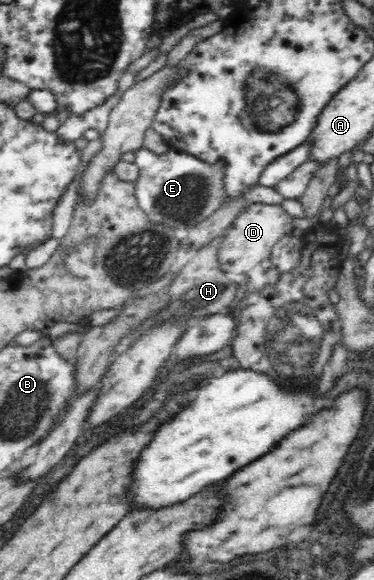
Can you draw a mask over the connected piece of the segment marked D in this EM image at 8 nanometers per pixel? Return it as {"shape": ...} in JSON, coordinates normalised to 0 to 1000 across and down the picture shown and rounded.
{"shape":[[[674,350],[660,353],[650,366],[639,366],[620,386],[591,407],[591,417],[580,424],[580,445],[586,464],[596,469],[650,469],[650,459],[687,459],[698,448],[719,448],[735,422],[757,407],[786,400],[773,371],[751,353]]]}

